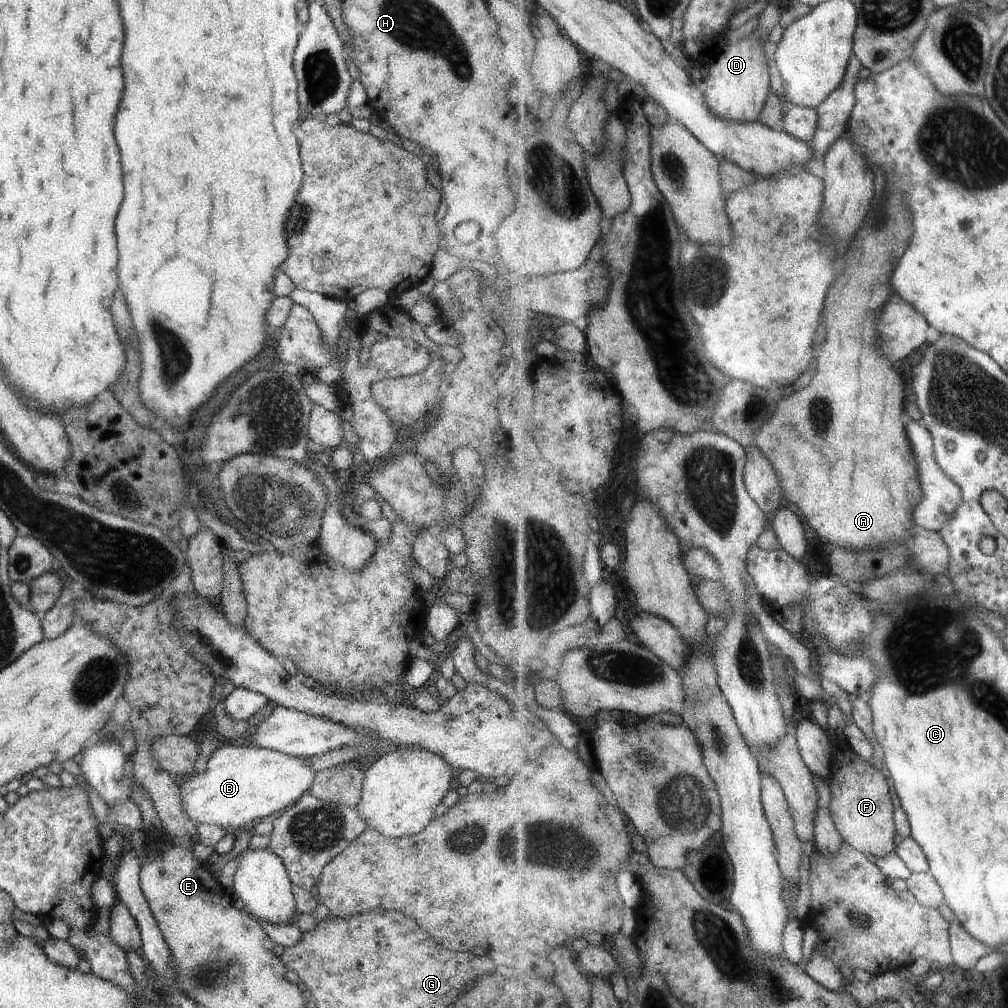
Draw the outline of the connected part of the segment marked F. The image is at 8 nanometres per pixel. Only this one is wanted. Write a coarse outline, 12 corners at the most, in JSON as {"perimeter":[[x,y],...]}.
{"perimeter":[[846,750],[832,765],[832,818],[860,852],[898,852],[892,788]]}

